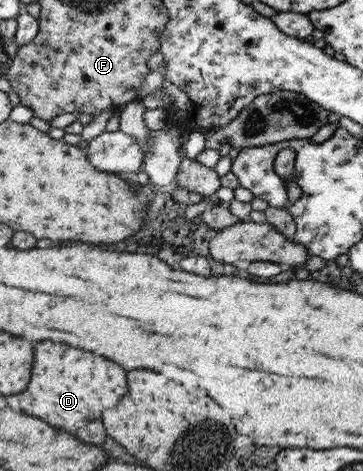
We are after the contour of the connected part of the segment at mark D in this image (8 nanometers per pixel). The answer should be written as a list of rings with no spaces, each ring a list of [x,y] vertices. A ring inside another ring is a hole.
[[[39,342],[33,348],[33,368],[27,390],[19,392],[17,408],[35,418],[45,418],[45,422],[57,430],[73,434],[77,428],[99,418],[103,408],[109,408],[117,398],[127,392],[125,372],[103,358],[89,352],[67,350],[61,344]],[[51,356],[51,362],[49,362]],[[97,380],[97,382],[91,382]]]

